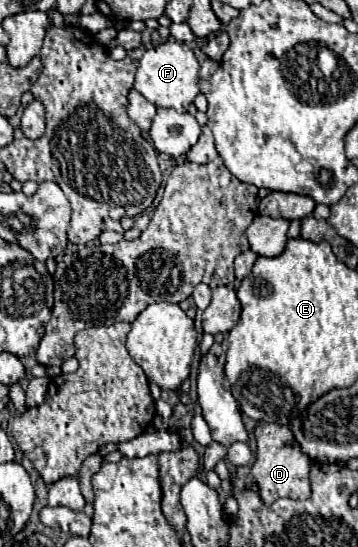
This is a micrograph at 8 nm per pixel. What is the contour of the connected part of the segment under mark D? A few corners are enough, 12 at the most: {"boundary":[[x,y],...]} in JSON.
{"boundary":[[259,422],[249,478],[263,504],[311,494],[309,464],[287,426]]}

